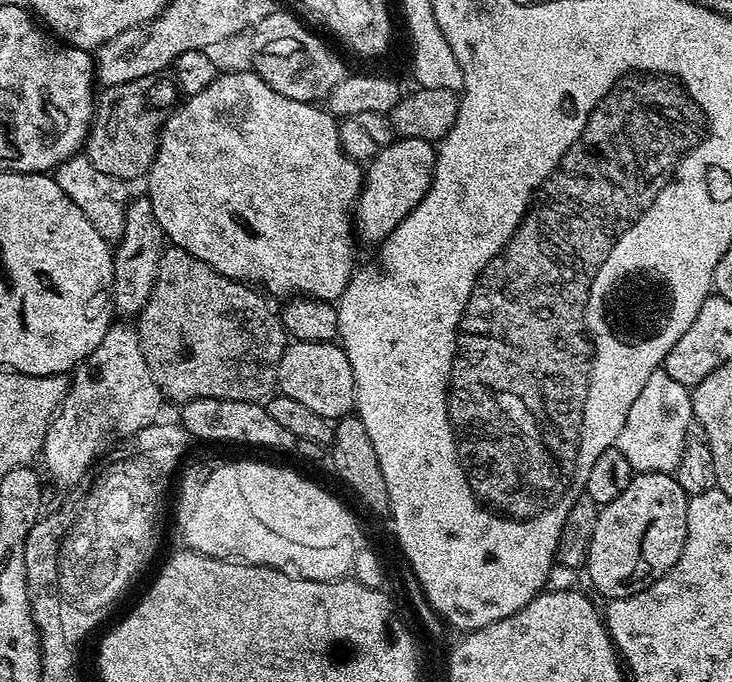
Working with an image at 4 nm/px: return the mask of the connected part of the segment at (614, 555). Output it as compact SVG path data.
M642 472L633 475L630 486L614 498L614 502L603 505L597 514L593 537L588 546L586 571L588 580L604 595L605 601L633 596L662 578L682 558L682 546L686 546L686 518L690 497L678 486L675 475L666 472Z

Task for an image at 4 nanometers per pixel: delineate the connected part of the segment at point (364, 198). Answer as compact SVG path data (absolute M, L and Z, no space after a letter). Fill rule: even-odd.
M396 138L390 146L386 146L374 157L367 161L366 171L364 172L364 186L360 189L360 197L356 199L354 209L354 232L361 241L379 245L381 240L385 240L389 234L398 226L398 222L405 220L422 202L422 198L432 185L432 170L436 167L436 148L433 141L423 140L422 138Z

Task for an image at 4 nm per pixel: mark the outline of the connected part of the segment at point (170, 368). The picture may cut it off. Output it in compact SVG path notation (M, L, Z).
M175 246L165 247L162 258L158 262L158 274L154 278L154 290L150 290L150 298L138 317L142 354L146 358L146 366L150 366L150 378L154 378L160 395L165 401L180 400L179 402L187 402L198 398L218 398L219 400L260 402L276 388L276 367L282 358L284 349L290 343L290 337L285 329L283 319L278 315L277 309L275 312L263 298L265 299L255 287L238 280L231 280L229 276L218 274L218 270L214 270L210 266L206 266L206 262L194 258L194 254Z

